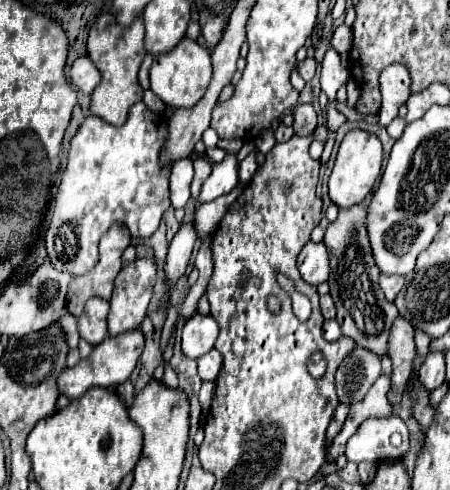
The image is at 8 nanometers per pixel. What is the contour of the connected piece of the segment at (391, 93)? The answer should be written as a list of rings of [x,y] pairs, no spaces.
[[[394,63],[380,73],[382,87],[382,109],[378,113],[380,127],[388,127],[394,117],[398,117],[398,109],[410,97],[410,75],[404,65]]]

